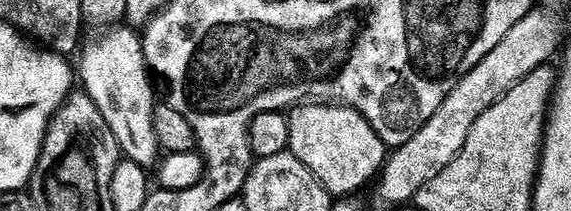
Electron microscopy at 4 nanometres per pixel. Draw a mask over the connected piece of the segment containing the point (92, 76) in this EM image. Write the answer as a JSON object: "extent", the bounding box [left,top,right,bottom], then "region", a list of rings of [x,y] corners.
{"extent":[81,27,160,167],"region":[[[114,27],[103,33],[106,34],[82,53],[81,88],[100,107],[108,127],[112,127],[121,156],[143,167],[153,166],[160,157],[154,131],[155,82],[142,50],[142,38],[130,27]]]}

